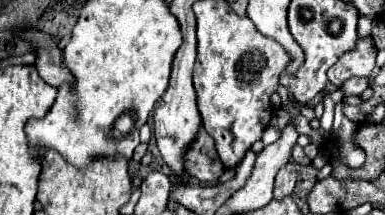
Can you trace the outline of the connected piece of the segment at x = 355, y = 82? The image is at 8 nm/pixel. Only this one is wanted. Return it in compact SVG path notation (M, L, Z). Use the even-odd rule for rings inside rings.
M353 77L353 79L349 79L349 81L345 81L345 83L343 83L345 97L361 95L367 87L369 87L369 77Z

